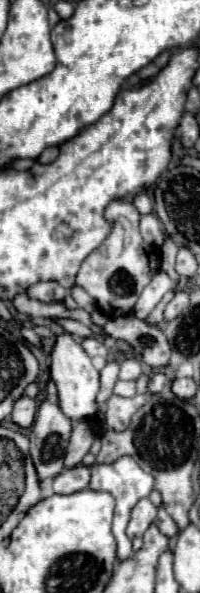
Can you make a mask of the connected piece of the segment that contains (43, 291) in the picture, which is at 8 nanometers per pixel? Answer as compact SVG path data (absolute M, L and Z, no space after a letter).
M45 281L45 283L35 283L33 287L29 287L27 295L41 303L57 303L57 301L63 301L67 291L57 281Z

